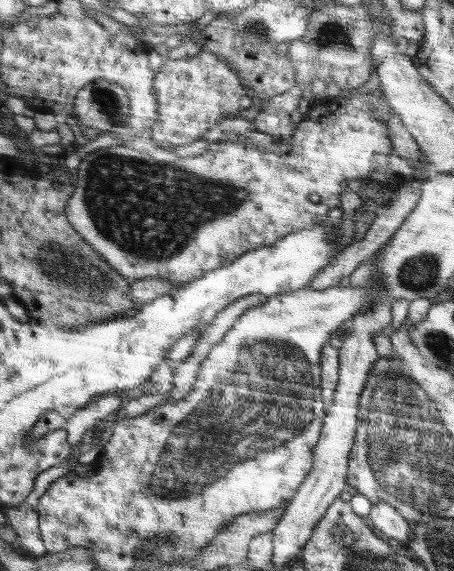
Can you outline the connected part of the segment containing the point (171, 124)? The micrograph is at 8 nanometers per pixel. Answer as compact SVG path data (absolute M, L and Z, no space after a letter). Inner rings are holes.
M200 50L194 57L182 59L170 59L157 72L155 80L155 95L159 99L159 120L151 126L152 136L162 148L171 146L182 146L196 142L204 134L217 126L220 118L240 117L244 108L248 108L250 96L246 92L246 86L239 78L239 75L217 54Z

